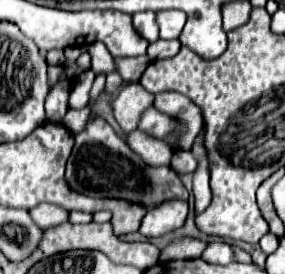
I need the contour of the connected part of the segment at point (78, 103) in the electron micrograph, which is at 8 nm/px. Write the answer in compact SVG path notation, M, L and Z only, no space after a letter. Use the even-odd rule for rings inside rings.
M83 53L77 59L77 65L81 67L81 79L77 79L69 95L69 109L83 109L89 103L89 89L95 79L95 73L89 71L89 53Z

